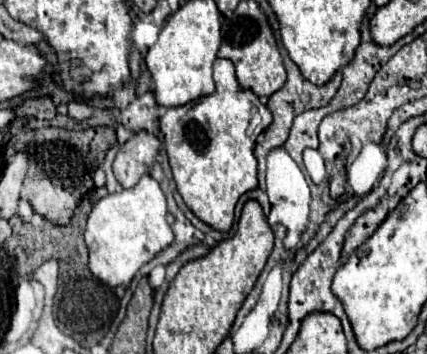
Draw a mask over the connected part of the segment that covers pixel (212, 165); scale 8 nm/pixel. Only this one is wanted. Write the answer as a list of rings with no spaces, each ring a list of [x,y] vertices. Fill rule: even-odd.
[[[217,58],[213,64],[213,78],[217,88],[211,96],[163,110],[159,130],[165,136],[165,148],[177,190],[189,210],[207,226],[219,232],[229,232],[239,198],[257,188],[257,158],[253,154],[255,140],[269,128],[273,116],[251,90],[239,88],[231,60]],[[253,108],[259,110],[263,120],[253,136],[247,136]]]

